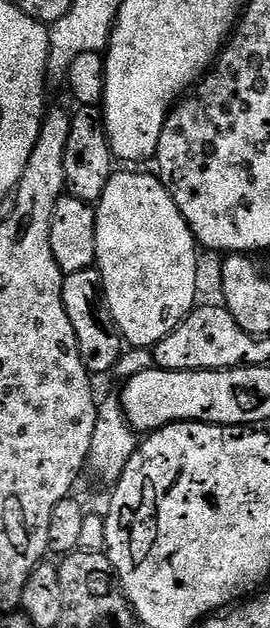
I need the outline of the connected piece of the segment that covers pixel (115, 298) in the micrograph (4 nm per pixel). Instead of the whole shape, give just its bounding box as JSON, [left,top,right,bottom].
[96,168,200,348]

